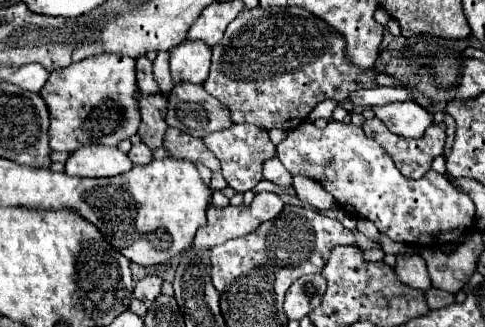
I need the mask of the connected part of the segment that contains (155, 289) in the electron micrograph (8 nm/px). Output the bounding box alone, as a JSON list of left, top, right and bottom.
[133,276,163,304]

